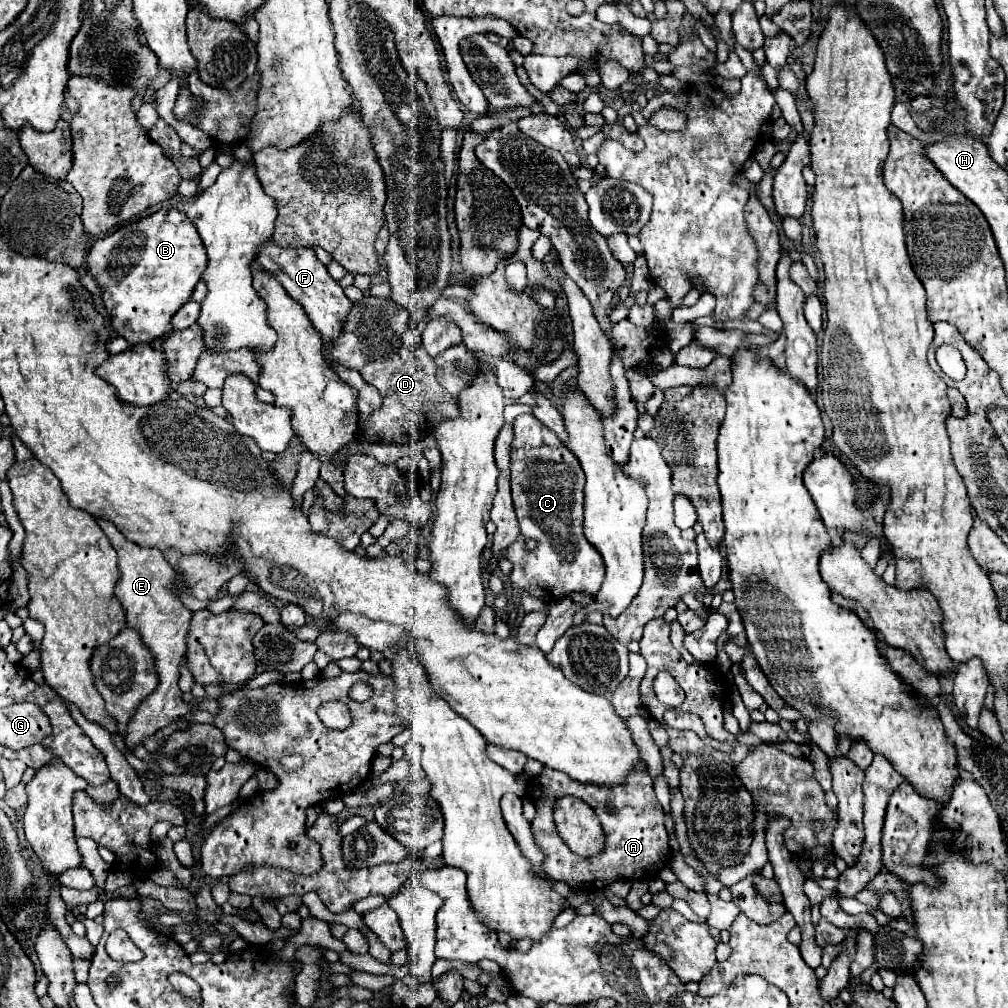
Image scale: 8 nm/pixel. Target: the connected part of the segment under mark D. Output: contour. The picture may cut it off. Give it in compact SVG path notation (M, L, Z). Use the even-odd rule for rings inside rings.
M363 297L359 303L355 303L347 317L347 323L343 325L341 337L331 349L331 359L339 361L345 367L357 369L363 379L367 379L367 383L381 391L383 405L367 419L367 439L371 443L409 444L411 438L407 434L407 421L423 425L427 431L431 431L441 419L459 415L457 399L451 397L449 391L445 391L435 379L435 363L427 355L427 351L423 351L421 331L409 327L409 313L399 309L391 299Z

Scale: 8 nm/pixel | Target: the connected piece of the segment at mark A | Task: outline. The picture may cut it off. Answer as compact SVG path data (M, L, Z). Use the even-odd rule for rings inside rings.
M639 759L639 767L643 771L635 771L623 787L595 787L589 783L575 783L567 775L553 771L549 767L543 767L543 771L529 781L529 797L537 807L537 815L531 821L531 829L535 835L535 841L539 849L545 853L543 869L545 873L555 881L565 881L571 889L583 889L591 885L593 889L603 889L613 881L619 879L631 879L631 881L651 881L659 875L659 871L669 861L669 837L663 825L663 811L657 803L655 791L653 791L653 779L647 773L647 763ZM539 787L559 787L559 795L575 795L583 801L587 801L597 817L603 823L603 831L607 835L607 851L593 859L579 857L567 849L567 845L559 839L555 821L553 821L553 797L543 797Z

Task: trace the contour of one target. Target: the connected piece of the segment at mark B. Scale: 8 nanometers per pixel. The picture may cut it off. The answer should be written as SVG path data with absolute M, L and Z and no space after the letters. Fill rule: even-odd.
M161 209L137 223L125 225L105 239L97 239L87 255L85 269L97 281L105 311L111 319L113 331L129 343L151 343L171 333L171 317L191 297L201 273L207 267L205 247L195 231L195 225L185 213L177 209Z

